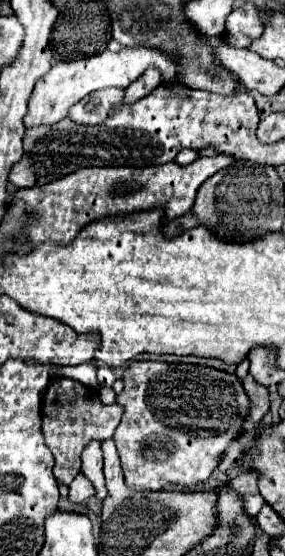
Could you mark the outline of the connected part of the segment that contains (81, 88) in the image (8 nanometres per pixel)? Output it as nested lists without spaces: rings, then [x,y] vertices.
[[[124,48],[120,52],[106,50],[102,54],[96,54],[96,56],[90,56],[90,58],[84,58],[84,60],[58,62],[36,82],[34,92],[30,96],[30,102],[28,102],[28,114],[24,118],[24,126],[34,128],[34,126],[42,126],[42,124],[56,124],[62,118],[66,118],[68,110],[78,100],[88,96],[90,92],[100,90],[100,88],[112,88],[112,86],[114,88],[126,88],[138,76],[142,76],[142,72],[148,66],[156,66],[162,72],[164,80],[176,78],[178,64],[174,62],[174,58],[160,52],[160,50],[154,50],[154,48]]]

